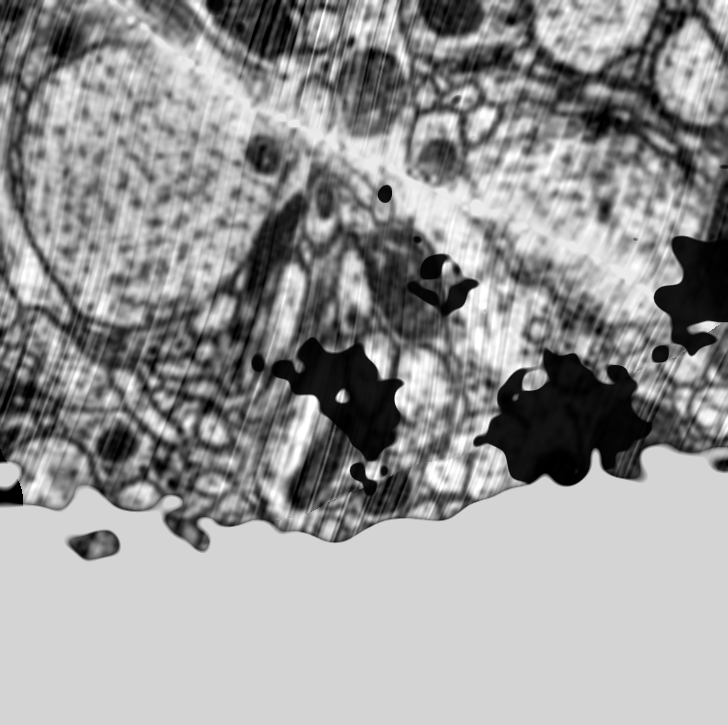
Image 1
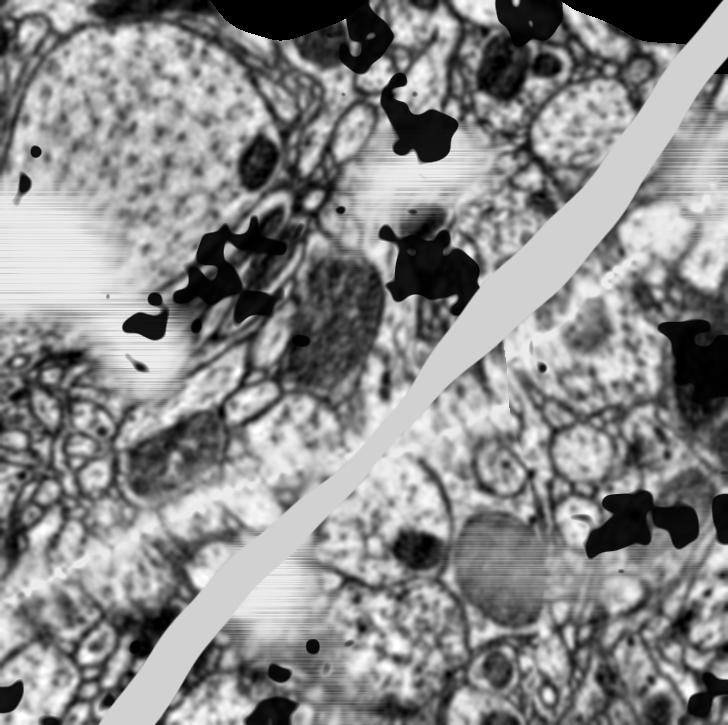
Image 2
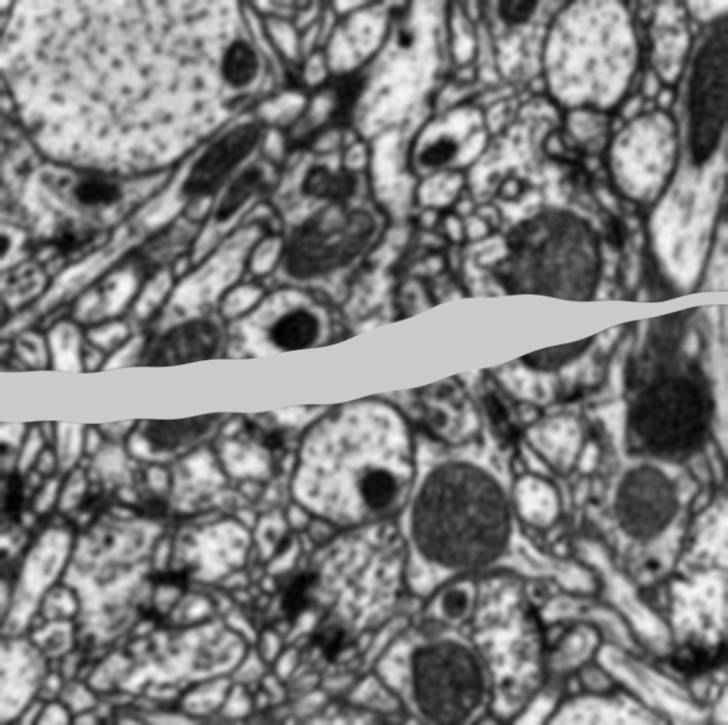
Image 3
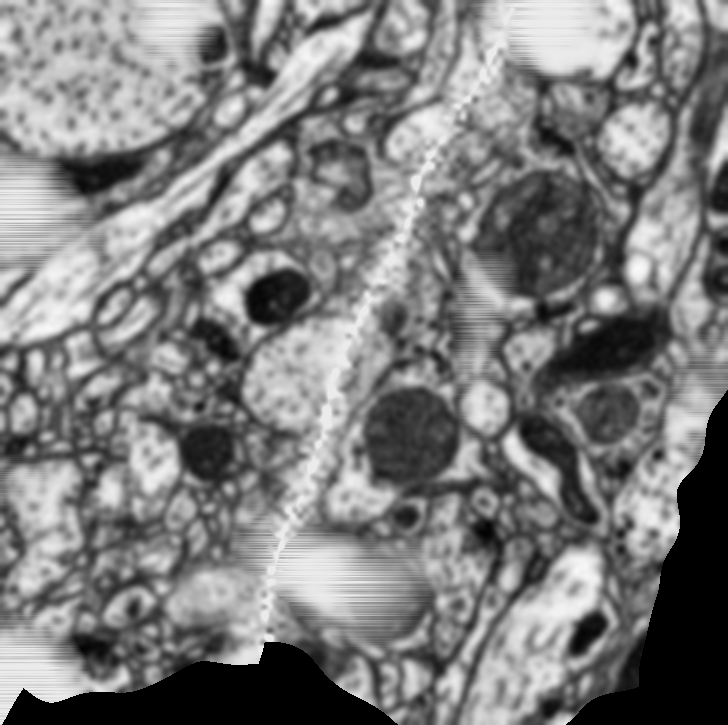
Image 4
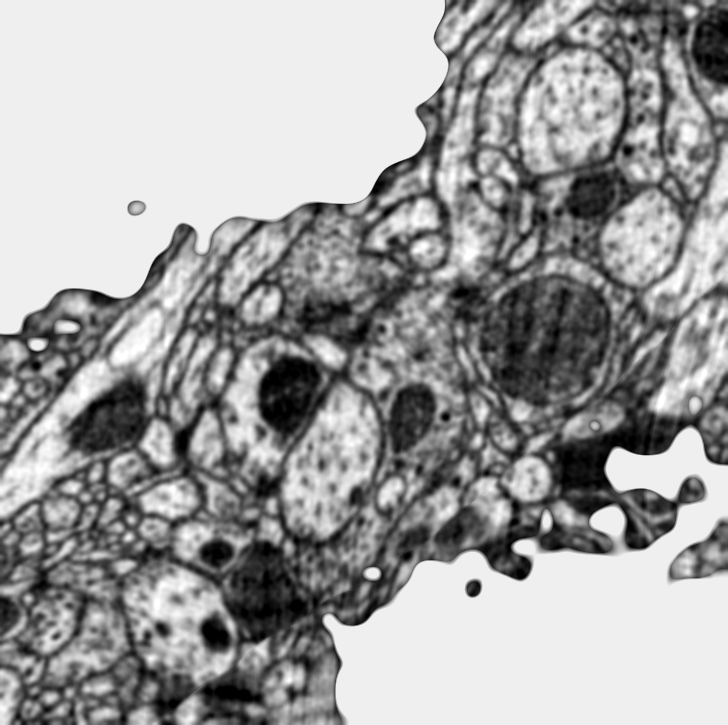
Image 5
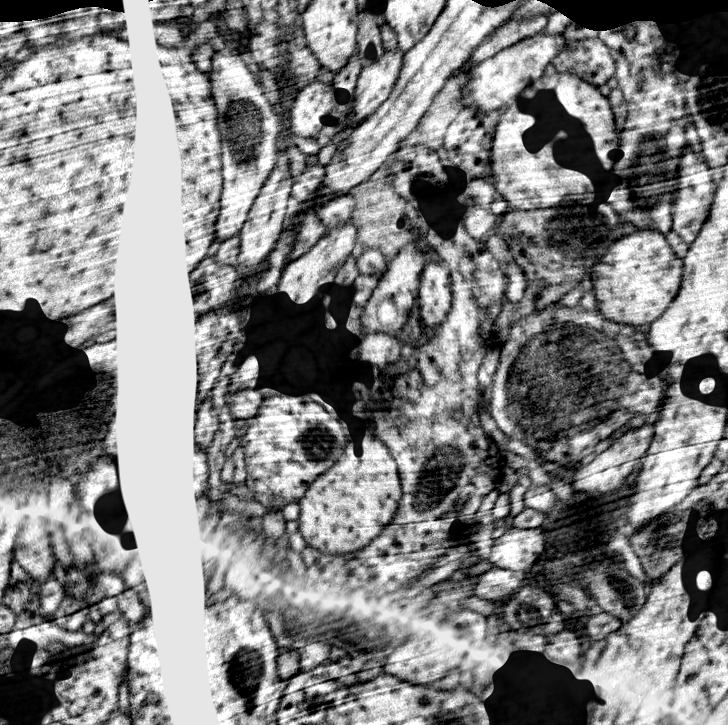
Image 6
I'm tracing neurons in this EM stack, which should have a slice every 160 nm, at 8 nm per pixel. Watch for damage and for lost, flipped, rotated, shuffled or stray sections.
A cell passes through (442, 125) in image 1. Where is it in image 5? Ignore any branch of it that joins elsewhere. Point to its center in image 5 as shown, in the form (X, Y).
(415, 216)

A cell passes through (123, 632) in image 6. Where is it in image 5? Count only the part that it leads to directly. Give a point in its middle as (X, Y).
(53, 616)

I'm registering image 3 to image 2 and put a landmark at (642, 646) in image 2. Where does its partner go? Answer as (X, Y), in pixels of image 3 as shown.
(641, 636)

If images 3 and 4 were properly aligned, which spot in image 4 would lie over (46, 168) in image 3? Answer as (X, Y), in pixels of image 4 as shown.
(14, 156)

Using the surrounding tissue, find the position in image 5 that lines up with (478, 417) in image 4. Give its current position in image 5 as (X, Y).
(531, 491)

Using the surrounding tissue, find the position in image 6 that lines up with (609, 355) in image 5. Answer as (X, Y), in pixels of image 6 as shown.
(639, 377)

